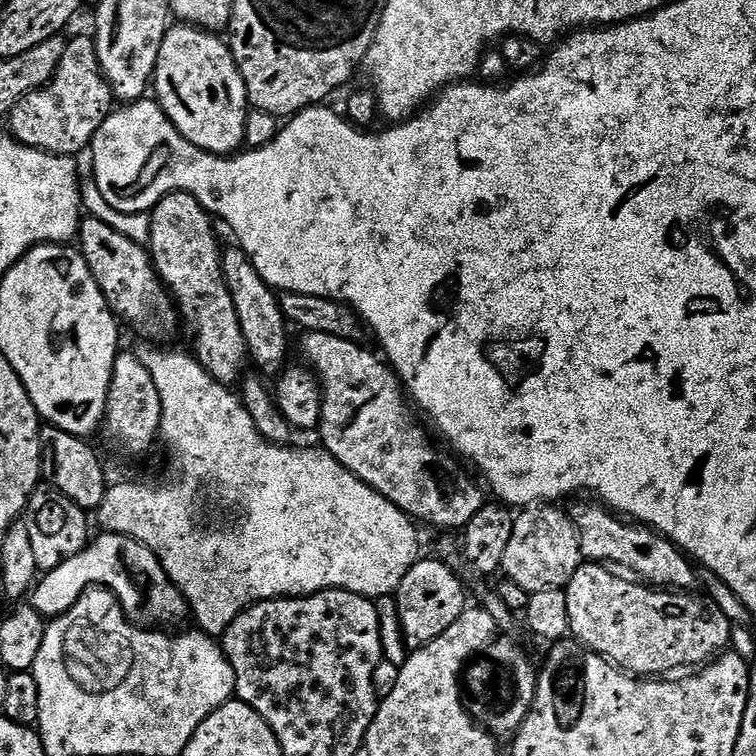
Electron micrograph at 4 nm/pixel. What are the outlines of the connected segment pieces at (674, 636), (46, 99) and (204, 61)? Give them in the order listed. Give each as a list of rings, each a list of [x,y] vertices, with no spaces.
[[[584,562],[566,586],[566,610],[570,610],[570,632],[573,637],[576,635],[584,643],[581,645],[585,649],[605,656],[617,668],[631,672],[634,676],[660,678],[665,674],[675,673],[672,671],[683,664],[703,665],[731,645],[733,624],[709,598],[703,595],[692,597],[692,594],[684,590],[665,590],[644,582],[631,584],[615,574],[620,575],[611,567]]]
[[[91,35],[76,36],[65,43],[62,62],[58,62],[58,70],[52,75],[51,82],[42,88],[34,88],[27,92],[12,108],[10,131],[20,144],[40,148],[44,152],[53,152],[55,156],[76,158],[83,148],[85,151],[91,145],[94,134],[98,134],[98,126],[102,126],[102,122],[112,111],[114,111],[112,88],[100,68],[96,41]]]
[[[183,22],[169,27],[162,50],[158,50],[154,96],[172,125],[191,144],[215,156],[231,156],[245,143],[250,105],[232,49],[216,36],[215,31]]]

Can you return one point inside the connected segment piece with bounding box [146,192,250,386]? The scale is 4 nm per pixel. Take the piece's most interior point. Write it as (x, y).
(182, 243)

